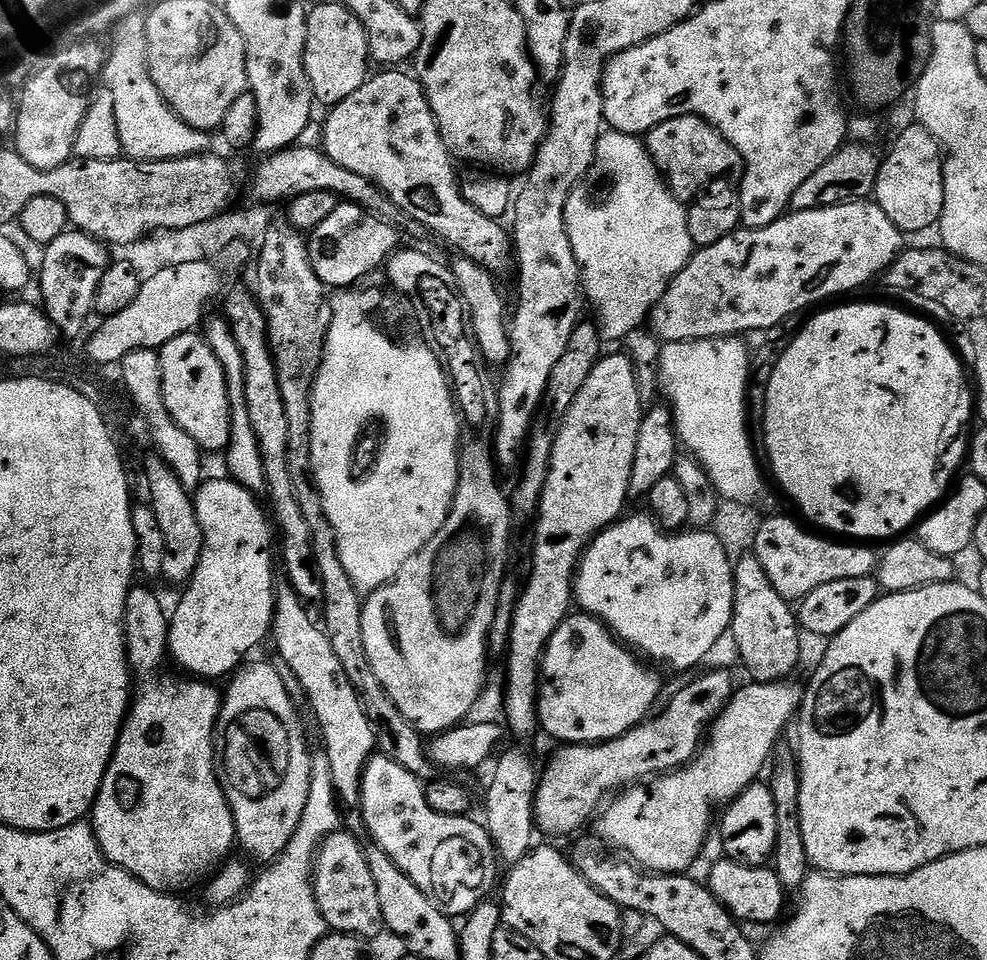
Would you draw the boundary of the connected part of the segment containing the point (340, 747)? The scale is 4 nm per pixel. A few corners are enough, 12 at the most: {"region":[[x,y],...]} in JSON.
{"region":[[277,583],[271,643],[324,735],[342,824],[365,835],[360,791],[377,751],[332,639]]}

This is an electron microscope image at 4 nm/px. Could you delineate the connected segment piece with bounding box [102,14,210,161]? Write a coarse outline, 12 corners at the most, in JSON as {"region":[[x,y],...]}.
{"region":[[143,15],[114,29],[102,73],[129,160],[209,151],[162,98]]}

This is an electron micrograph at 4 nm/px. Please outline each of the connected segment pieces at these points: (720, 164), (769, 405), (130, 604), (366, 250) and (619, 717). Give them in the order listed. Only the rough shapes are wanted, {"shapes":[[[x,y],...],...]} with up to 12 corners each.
{"shapes":[[[701,116],[647,132],[656,171],[682,202],[744,160]],[[888,304],[774,360],[767,463],[817,529],[891,541],[941,503],[964,368]],[[133,586],[135,673],[90,823],[180,894],[229,859],[222,692],[163,676],[169,613]],[[337,203],[307,237],[325,289],[348,290],[397,251],[397,229]],[[593,616],[540,659],[539,727],[605,744],[649,719],[660,676]]]}

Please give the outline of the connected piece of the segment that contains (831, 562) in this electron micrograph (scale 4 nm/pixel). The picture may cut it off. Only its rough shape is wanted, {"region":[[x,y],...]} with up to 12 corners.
{"region":[[788,516],[765,519],[754,555],[774,589],[810,590],[875,573],[878,556]]}

